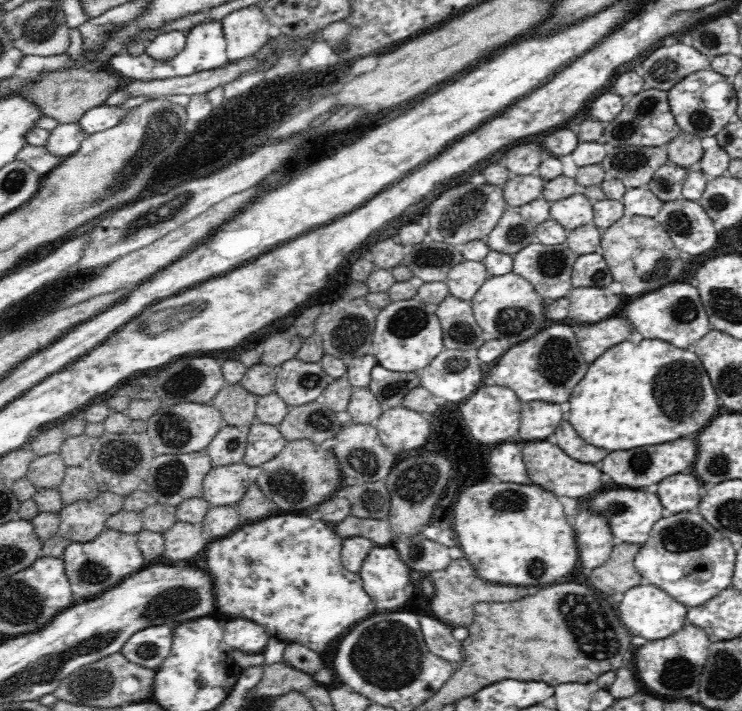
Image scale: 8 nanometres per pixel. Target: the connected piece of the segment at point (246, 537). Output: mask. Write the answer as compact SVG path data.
M308 513L296 514L296 516L290 516L290 514L284 514L284 516L272 516L258 522L258 524L250 524L250 526L242 526L228 538L224 540L218 540L206 548L206 573L211 579L212 588L214 590L214 596L216 600L213 600L216 610L220 614L226 614L226 616L232 616L232 618L246 618L246 620L252 620L260 626L264 626L264 630L268 632L268 636L278 638L282 642L296 642L296 644L302 644L310 650L317 652L319 655L326 652L334 642L338 642L349 631L351 627L358 622L362 622L364 619L374 615L378 612L375 607L374 601L368 596L368 593L364 590L361 576L358 574L352 574L348 572L342 564L341 552L342 544L344 544L345 538L338 535L338 531L333 524L329 524L323 520L316 520L308 516Z

